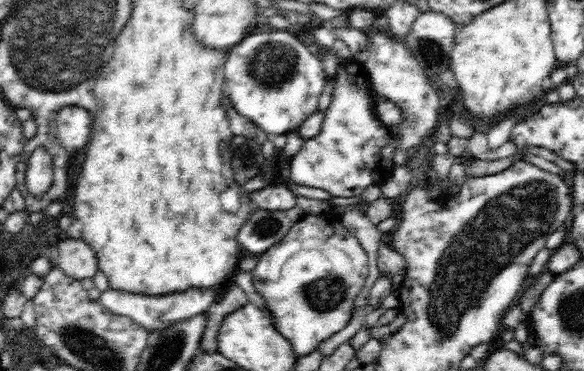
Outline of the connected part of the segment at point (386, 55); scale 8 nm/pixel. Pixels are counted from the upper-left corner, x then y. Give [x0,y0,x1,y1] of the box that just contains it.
[362,28,443,166]

